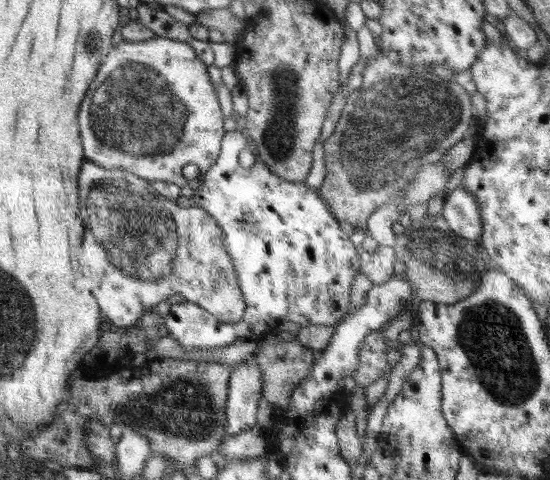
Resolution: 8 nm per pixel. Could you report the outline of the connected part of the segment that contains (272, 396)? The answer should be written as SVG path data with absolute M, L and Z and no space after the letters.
M293 339L281 341L276 347L271 345L271 343L267 343L267 341L261 341L257 348L259 350L257 350L255 362L261 368L261 380L263 380L262 396L275 409L287 407L287 403L289 403L291 395L293 395L293 389L309 375L313 363L316 362L313 350L301 345L297 341L293 341Z

